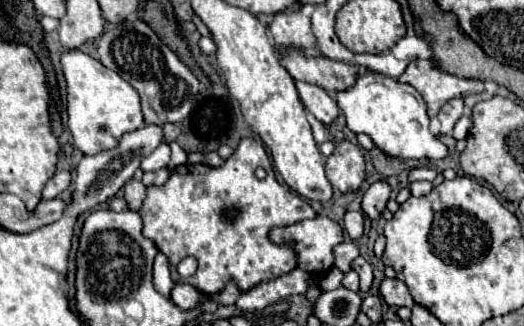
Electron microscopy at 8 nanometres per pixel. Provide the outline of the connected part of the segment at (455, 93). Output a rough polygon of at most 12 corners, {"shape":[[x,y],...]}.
{"shape":[[409,62],[399,80],[423,96],[429,116],[451,98],[483,92],[477,80]]}

